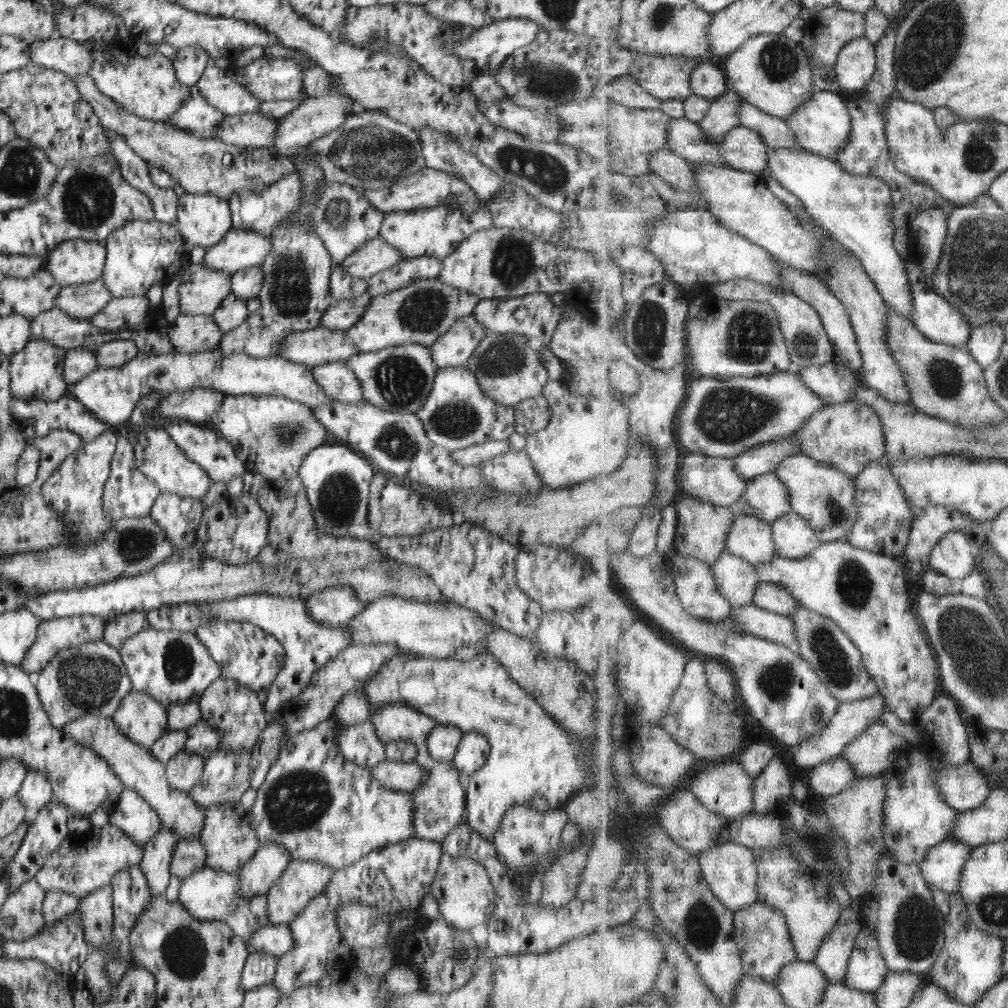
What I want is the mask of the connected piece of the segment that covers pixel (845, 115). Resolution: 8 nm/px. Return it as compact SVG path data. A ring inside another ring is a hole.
M838 91L814 93L814 98L799 108L788 120L796 130L803 148L837 160L841 152L851 144L855 132L855 116L851 104L844 100L844 96L838 94Z

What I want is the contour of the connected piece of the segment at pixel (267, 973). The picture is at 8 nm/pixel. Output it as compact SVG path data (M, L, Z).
M264 951L251 952L243 966L241 983L245 991L268 984L274 980L277 957Z

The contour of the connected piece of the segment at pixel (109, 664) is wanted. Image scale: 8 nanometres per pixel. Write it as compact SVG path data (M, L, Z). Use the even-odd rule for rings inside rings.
M104 640L61 650L35 675L34 683L40 704L51 724L58 729L88 715L112 717L120 701L133 689L121 654Z

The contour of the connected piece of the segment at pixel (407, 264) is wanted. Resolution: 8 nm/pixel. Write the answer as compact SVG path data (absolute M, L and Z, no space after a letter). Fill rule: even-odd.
M434 257L403 259L392 268L371 277L367 284L370 297L386 295L414 283L417 279L436 279L442 271L442 261Z

